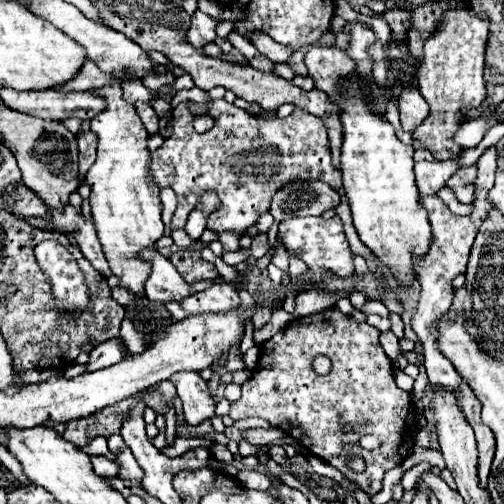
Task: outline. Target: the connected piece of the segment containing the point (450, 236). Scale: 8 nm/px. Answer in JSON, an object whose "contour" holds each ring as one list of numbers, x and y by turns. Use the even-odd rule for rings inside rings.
{"contour":[[490,147,480,159,478,159,478,177,476,177,476,199,474,199,474,211,466,217,458,217,454,215,438,195,432,197,422,197,422,205,428,211,428,219,432,225,432,237,434,243,430,245,428,255,422,261,422,267,418,277,420,277,420,303,418,309,412,317,412,331,418,335,418,339,422,341,424,349,426,349,426,371,428,371,428,379,432,383,440,383,444,387,456,389,458,383,462,383,462,377,456,373,454,365,442,355,442,351,438,349,438,323,444,317,444,313,450,309,452,305,452,297,454,297,454,289,450,287,452,279,458,273,466,273,466,263,468,263,468,253,470,247,474,243,474,237,482,225,482,221,488,217,488,211,492,209,490,201,488,201,488,191,494,187,494,175,496,175,496,149]]}

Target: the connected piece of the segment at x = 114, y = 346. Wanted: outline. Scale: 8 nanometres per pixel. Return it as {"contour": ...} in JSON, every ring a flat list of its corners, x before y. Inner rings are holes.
{"contour":[[106,341,100,343,98,347,94,347,90,351,88,363,86,363,86,371,98,371,98,369,106,369,118,361,122,361,124,355,124,343,120,341]]}

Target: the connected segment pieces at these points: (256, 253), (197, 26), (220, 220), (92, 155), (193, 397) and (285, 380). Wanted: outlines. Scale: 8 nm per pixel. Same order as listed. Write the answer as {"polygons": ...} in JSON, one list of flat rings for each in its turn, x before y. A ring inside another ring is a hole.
{"polygons":[[[259,234,258,237,254,237,252,241,252,257,259,259,266,255,269,250,267,234]],[[196,11,192,15,192,25,190,25,190,31,188,31,188,41,196,47,196,49,202,49,204,45,212,43,216,39,216,25,218,21,204,15,202,11]],[[224,99,208,101,206,105,208,105,208,115,216,119,216,125,208,133,200,135,194,131,192,121,196,115,188,111,186,103,180,103,172,111,172,121,174,121,172,137,166,139,164,145,150,155,150,175,154,177,154,183,172,187,174,193,178,195,178,209,172,217,172,229,184,229,188,213,196,207,200,195,206,189,214,189,222,201,222,207,210,215,208,229,214,233,230,231,230,233,246,235,248,227,252,227,264,211,268,211,268,203,274,191,284,187,284,183,290,183,290,179,322,179,332,189,342,187,342,173,336,171,330,161,330,143,328,143,326,127,314,115,294,109,292,115,286,119,278,119,278,117,262,119,246,113,244,109,234,107,232,103,226,103]],[[90,129,78,135,78,157,79,177,82,181,97,157,97,136]],[[176,373,172,375,172,383,176,387,178,397,184,405,184,415,188,425,200,425,214,417,214,399,208,393,206,381,198,373]],[[330,307,320,313,290,321,284,329,280,329,272,339,268,339,260,347,260,359,256,365,256,371,252,371,250,379,242,383,242,397,240,401,232,403,230,417,234,421,246,419,246,417,262,417,270,421,274,427,282,429,284,433,300,441,310,453,314,453,316,457,336,467,350,483,358,485,368,495,380,493,384,473,400,465,412,453,414,433,416,433,416,409,414,409,412,397,406,391,396,387,394,375,392,375,392,361,384,353,378,337,380,337,380,331,376,327,368,323,356,323,350,315,344,315,338,307],[316,355,326,355,332,361,332,371,324,377,316,375,312,369,312,359],[342,423,352,423,354,433,350,435,342,433,342,427,340,427],[368,433,378,435,382,439,382,445,380,449,368,451,366,471,354,473,348,469,346,461,354,453,358,455,364,453,358,441,362,435,368,435]]]}

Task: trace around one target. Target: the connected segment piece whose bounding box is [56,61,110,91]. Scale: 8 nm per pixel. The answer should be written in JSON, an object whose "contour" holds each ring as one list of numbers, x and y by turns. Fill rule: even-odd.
{"contour":[[86,61,82,71,78,71,76,79,72,79,72,83,66,83,64,87,56,87,56,89,60,89,60,91,88,91,88,89,104,87,106,83,110,83,110,75,102,73,96,63]]}

